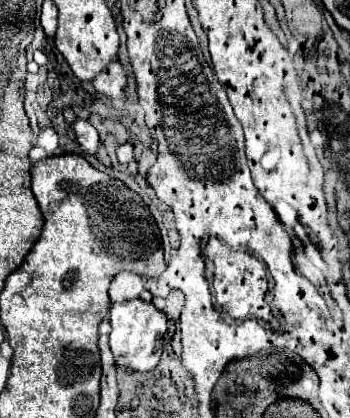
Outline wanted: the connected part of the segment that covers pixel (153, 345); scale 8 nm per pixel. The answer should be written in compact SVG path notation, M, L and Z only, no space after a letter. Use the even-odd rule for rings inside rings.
M140 298L118 302L110 306L110 324L110 348L116 364L128 366L138 372L148 372L158 364L164 346L164 334L168 330L166 314L162 310L158 310L152 302L144 302Z

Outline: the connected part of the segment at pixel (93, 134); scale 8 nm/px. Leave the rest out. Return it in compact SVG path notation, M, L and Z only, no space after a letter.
M76 120L76 122L72 124L72 128L74 128L74 132L76 132L76 140L78 140L78 144L82 146L82 150L84 150L86 154L96 156L96 152L98 152L98 148L100 148L100 138L98 138L96 128L94 128L88 120Z

